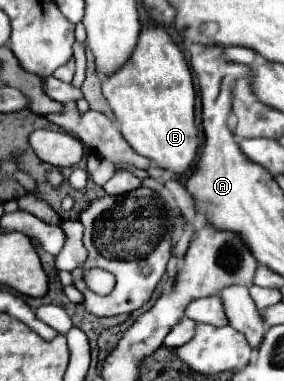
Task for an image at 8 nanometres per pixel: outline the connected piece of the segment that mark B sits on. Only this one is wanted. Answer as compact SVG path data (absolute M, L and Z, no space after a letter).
M145 23L133 55L117 73L103 79L103 95L113 109L125 141L143 157L171 173L185 173L197 159L197 127L195 127L195 89L189 65L173 37L157 23Z

